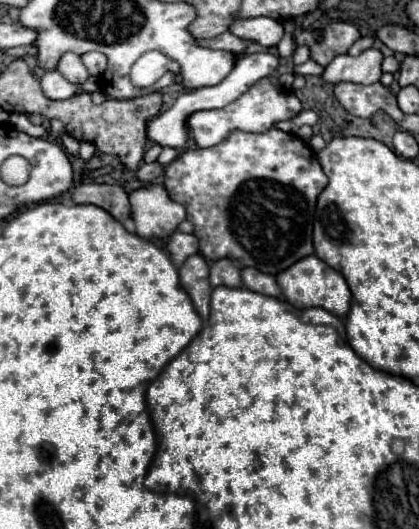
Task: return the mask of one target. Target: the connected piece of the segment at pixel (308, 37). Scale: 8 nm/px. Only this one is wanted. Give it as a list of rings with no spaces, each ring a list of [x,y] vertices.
[[[338,21],[338,23],[330,23],[324,29],[324,41],[316,43],[312,31],[300,31],[296,33],[296,45],[308,45],[312,51],[312,59],[314,61],[322,61],[322,53],[346,53],[350,49],[350,45],[360,39],[360,33],[354,25]]]

